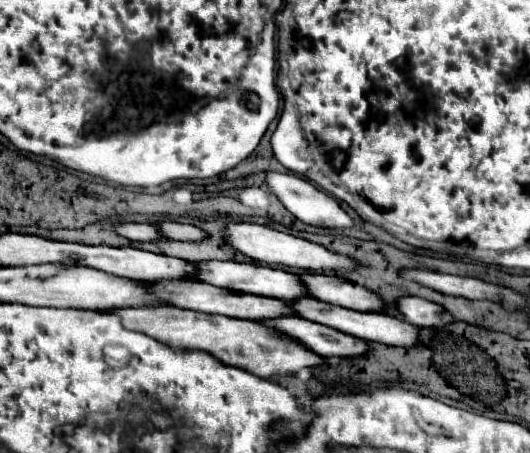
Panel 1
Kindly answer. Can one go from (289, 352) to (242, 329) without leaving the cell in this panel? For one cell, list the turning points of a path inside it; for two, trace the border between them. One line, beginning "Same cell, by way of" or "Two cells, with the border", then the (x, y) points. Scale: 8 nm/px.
Same cell, by way of (265, 343)

